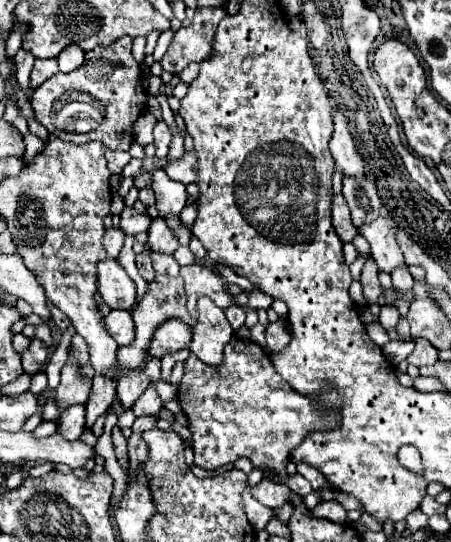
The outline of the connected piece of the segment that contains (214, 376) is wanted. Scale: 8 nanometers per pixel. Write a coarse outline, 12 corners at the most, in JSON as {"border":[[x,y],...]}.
{"border":[[232,337],[188,355],[178,401],[194,463],[240,457],[286,481],[290,451],[340,419]]}

